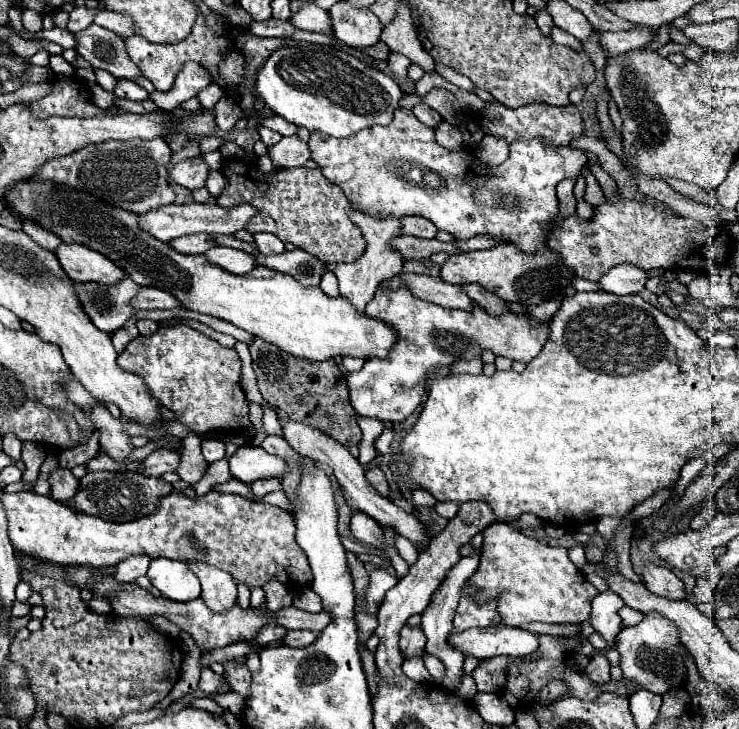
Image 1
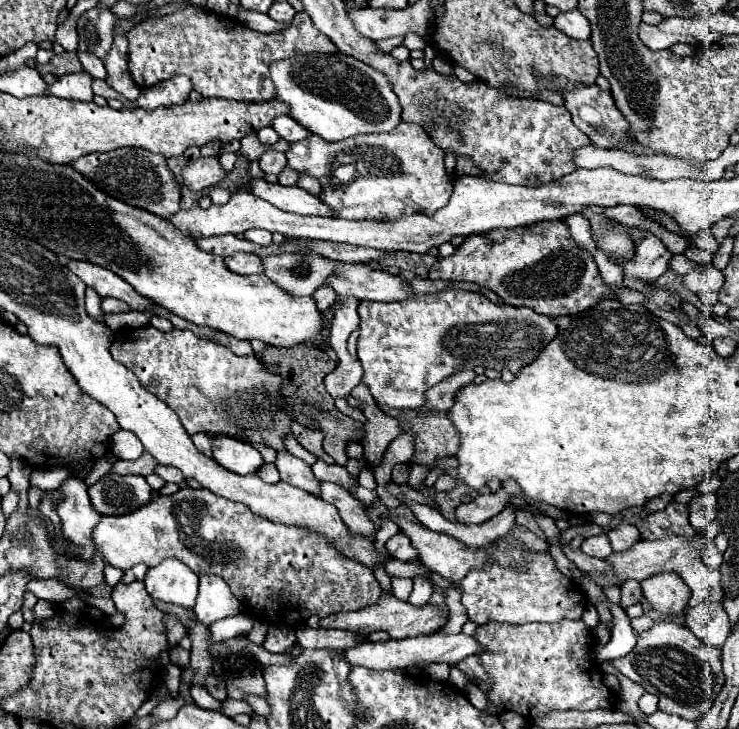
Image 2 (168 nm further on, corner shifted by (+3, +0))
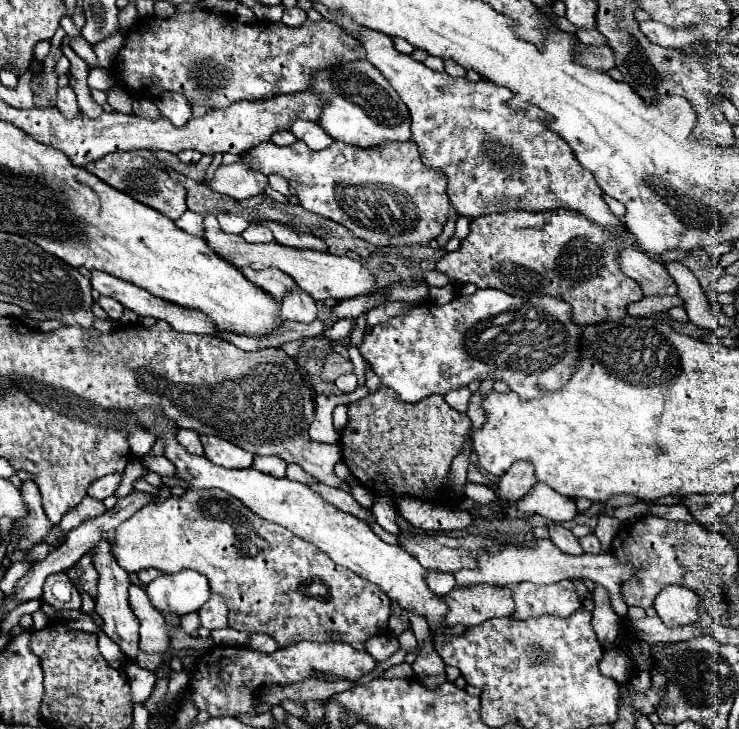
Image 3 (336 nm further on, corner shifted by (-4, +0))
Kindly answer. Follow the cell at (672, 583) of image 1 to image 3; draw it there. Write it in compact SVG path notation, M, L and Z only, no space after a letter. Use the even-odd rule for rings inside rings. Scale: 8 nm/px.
M668 586L660 592L660 596L656 596L654 608L660 620L668 628L678 628L678 626L694 624L700 618L698 602L700 598L692 590L680 586Z

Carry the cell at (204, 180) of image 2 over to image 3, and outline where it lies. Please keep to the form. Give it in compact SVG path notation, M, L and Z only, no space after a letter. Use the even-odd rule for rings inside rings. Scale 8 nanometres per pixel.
M242 162L236 164L222 164L214 172L214 178L210 180L210 188L216 192L222 192L234 200L244 200L256 194L262 194L268 186L268 178L264 174L248 170Z

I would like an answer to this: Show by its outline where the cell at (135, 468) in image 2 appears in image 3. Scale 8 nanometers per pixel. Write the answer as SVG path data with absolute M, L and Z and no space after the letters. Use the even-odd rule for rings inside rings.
M122 474L120 476L104 476L102 480L96 480L90 488L88 488L88 496L90 498L96 498L96 500L104 500L108 496L114 494L114 490L118 488L122 480Z

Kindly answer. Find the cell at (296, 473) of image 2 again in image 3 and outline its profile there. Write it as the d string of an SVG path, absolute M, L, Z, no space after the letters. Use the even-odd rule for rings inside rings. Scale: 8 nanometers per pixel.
M322 482L312 484L312 490L318 492L320 496L324 496L330 504L334 504L336 508L340 508L342 512L348 512L348 514L352 514L352 516L356 516L356 518L360 518L360 520L366 520L366 522L372 522L372 520L374 520L372 510L360 506L360 504L358 504L348 492L344 492L344 490L326 486L326 484L322 484Z

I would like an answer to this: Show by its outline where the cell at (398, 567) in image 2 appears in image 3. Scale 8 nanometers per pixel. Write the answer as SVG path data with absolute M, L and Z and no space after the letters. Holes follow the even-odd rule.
M428 572L428 586L432 586L432 590L440 592L440 596L446 596L454 586L456 586L456 578L454 574L444 574L444 572Z

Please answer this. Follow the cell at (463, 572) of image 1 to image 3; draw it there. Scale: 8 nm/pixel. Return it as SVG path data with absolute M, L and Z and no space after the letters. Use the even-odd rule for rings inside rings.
M536 482L536 486L518 502L518 508L528 514L540 514L546 516L552 522L564 522L574 520L578 514L576 504L572 498L558 494L544 482Z

